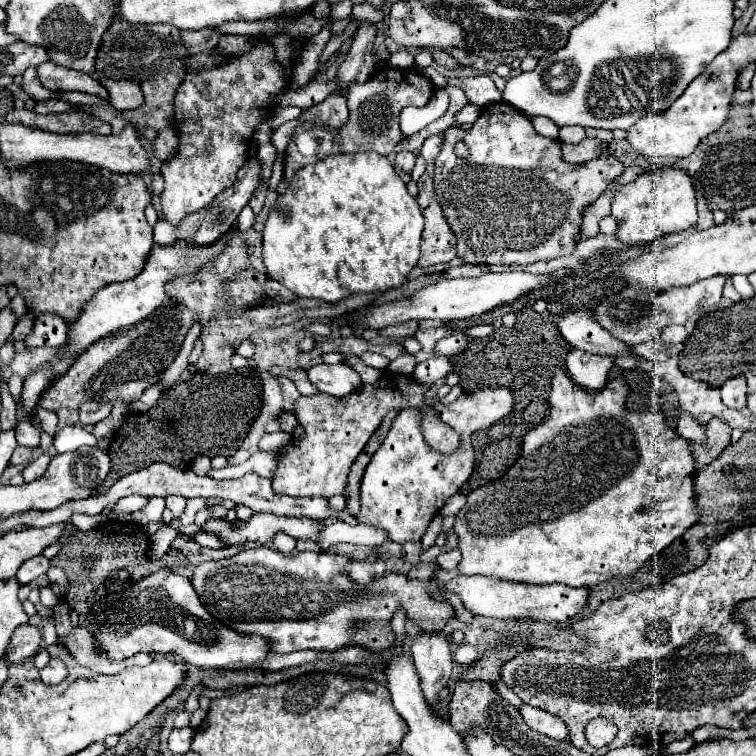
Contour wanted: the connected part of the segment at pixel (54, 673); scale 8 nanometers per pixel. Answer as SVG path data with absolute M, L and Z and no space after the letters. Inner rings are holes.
M50 659L50 663L40 671L40 675L42 675L42 681L46 685L58 685L60 681L66 679L68 669L66 669L62 659Z

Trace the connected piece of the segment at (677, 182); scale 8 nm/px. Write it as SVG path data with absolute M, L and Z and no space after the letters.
M672 167L650 169L632 183L624 185L612 199L612 217L618 221L616 237L626 245L644 245L668 233L680 233L696 223L694 185L686 171Z

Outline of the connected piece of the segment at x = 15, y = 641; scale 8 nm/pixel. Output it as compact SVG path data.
M24 623L14 629L14 633L10 637L10 645L4 651L2 659L8 663L20 663L28 657L34 657L40 649L40 643L42 643L42 635L40 635L38 627Z

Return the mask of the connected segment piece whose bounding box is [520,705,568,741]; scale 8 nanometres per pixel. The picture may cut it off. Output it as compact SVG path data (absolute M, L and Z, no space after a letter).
M524 705L520 709L520 715L524 717L526 725L532 727L534 731L544 733L544 735L548 735L550 739L556 739L556 741L566 741L568 739L568 727L564 725L564 721L560 721L554 715L546 713L542 709L534 709L530 705Z

